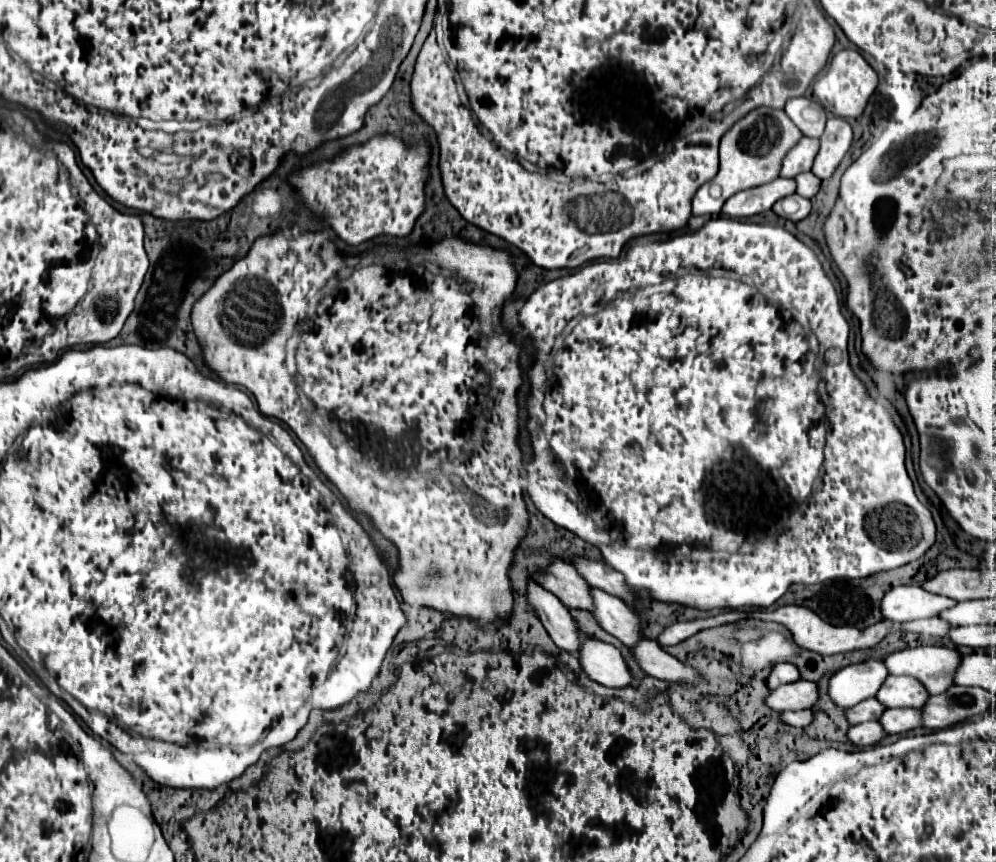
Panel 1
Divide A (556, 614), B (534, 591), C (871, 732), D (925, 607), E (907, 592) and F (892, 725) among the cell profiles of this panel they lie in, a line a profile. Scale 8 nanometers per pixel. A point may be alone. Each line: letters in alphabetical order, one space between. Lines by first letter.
A B
C
D E
F

